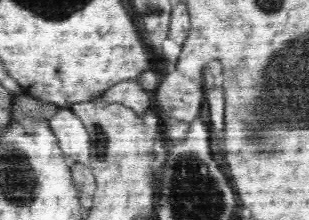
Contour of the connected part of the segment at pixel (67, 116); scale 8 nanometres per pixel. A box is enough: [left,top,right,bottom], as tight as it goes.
[51,108,89,167]

